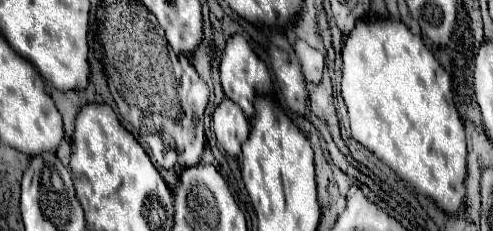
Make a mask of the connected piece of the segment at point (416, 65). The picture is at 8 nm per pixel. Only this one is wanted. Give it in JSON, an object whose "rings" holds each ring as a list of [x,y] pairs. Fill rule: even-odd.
{"rings":[[[376,19],[376,21],[358,21],[358,25],[354,27],[354,31],[350,33],[350,37],[346,39],[346,45],[342,49],[342,97],[346,101],[348,107],[348,117],[350,117],[350,131],[352,137],[362,143],[366,149],[370,149],[382,163],[386,163],[400,179],[408,181],[418,193],[426,195],[428,199],[432,199],[444,213],[448,215],[456,215],[458,211],[464,209],[464,199],[466,199],[466,189],[464,189],[464,179],[466,179],[466,135],[464,135],[464,125],[458,117],[458,111],[454,107],[454,99],[452,99],[452,83],[450,83],[450,75],[438,65],[436,57],[432,55],[432,51],[426,47],[426,43],[422,41],[422,37],[416,37],[402,21],[394,21],[394,19]]]}

